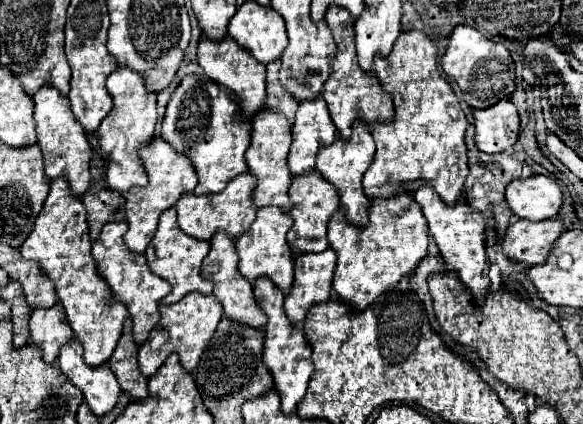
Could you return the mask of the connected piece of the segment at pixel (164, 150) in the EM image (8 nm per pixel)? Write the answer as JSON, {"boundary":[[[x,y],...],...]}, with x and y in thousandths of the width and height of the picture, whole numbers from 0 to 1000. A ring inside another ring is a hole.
{"boundary":[[[278,318],[261,323],[250,342],[244,342],[240,356],[244,356],[240,370],[244,370],[244,384],[250,394],[257,432],[250,441],[230,441],[230,446],[223,446],[223,455],[213,455],[216,521],[220,521],[220,545],[213,554],[213,568],[216,568],[220,587],[230,597],[250,592],[254,573],[261,568],[261,559],[268,550],[271,517],[274,517],[278,498],[302,483],[302,474],[312,465],[312,455],[329,450],[340,432],[340,413],[326,384],[326,375],[309,366],[305,356],[298,356],[295,342],[278,328]]]}

